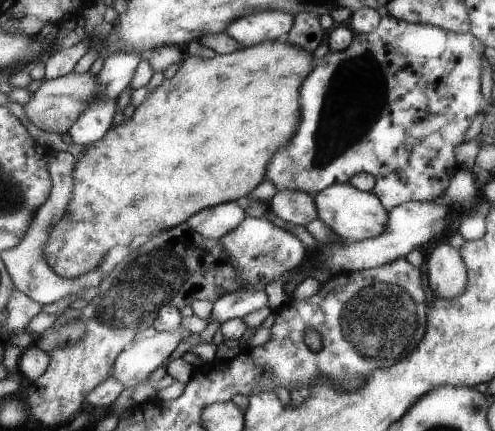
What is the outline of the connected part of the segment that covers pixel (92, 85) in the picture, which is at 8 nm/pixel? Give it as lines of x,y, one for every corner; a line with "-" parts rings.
72,73
53,80
42,80
39,89
33,92
23,106
28,123
45,132
63,134
77,122
77,117
89,107
89,101
97,95
97,79
89,73

